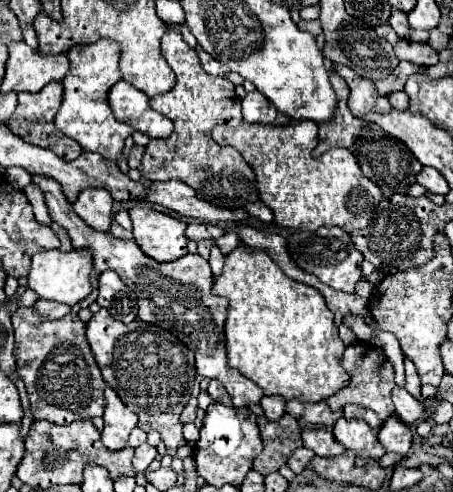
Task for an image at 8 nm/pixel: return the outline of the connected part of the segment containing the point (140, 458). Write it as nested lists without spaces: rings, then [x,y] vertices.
[[[148,442],[140,444],[140,446],[136,448],[134,458],[132,458],[132,466],[134,466],[136,474],[146,472],[146,468],[152,464],[152,460],[156,458],[156,454],[158,454],[158,452],[156,452],[156,448],[154,448],[154,446],[150,446]]]

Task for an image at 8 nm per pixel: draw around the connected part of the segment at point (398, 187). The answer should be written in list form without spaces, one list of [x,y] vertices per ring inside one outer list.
[[[328,66],[328,76],[330,76],[332,88],[336,92],[338,106],[336,106],[336,114],[334,114],[332,122],[318,124],[320,132],[318,132],[318,146],[314,150],[314,156],[320,156],[320,154],[324,154],[326,150],[330,150],[334,146],[348,148],[356,156],[356,160],[358,160],[364,176],[370,178],[370,180],[374,180],[378,184],[378,188],[382,190],[384,196],[406,194],[408,186],[412,186],[416,182],[416,174],[422,170],[422,164],[416,160],[416,156],[400,140],[396,140],[394,136],[390,136],[388,132],[384,132],[380,126],[376,126],[372,122],[356,120],[350,114],[348,106],[346,106],[348,84],[336,74],[336,70],[332,70],[332,66]]]

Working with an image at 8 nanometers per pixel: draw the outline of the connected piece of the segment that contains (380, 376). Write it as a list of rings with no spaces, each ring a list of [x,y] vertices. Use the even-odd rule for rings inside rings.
[[[356,340],[344,352],[344,368],[348,368],[350,384],[346,388],[338,390],[334,396],[330,396],[326,400],[328,406],[332,406],[332,410],[342,410],[344,404],[354,402],[354,404],[360,404],[368,410],[374,410],[380,420],[386,420],[394,412],[394,404],[390,398],[392,388],[394,388],[394,366],[388,362],[386,354],[382,350],[366,344],[366,342]]]

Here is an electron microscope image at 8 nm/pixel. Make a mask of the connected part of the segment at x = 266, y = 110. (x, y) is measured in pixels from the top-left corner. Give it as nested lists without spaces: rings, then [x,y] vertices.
[[[258,90],[248,92],[246,98],[242,100],[242,114],[244,114],[244,122],[260,123],[260,124],[290,124],[290,118],[282,112],[276,110],[276,106]]]

